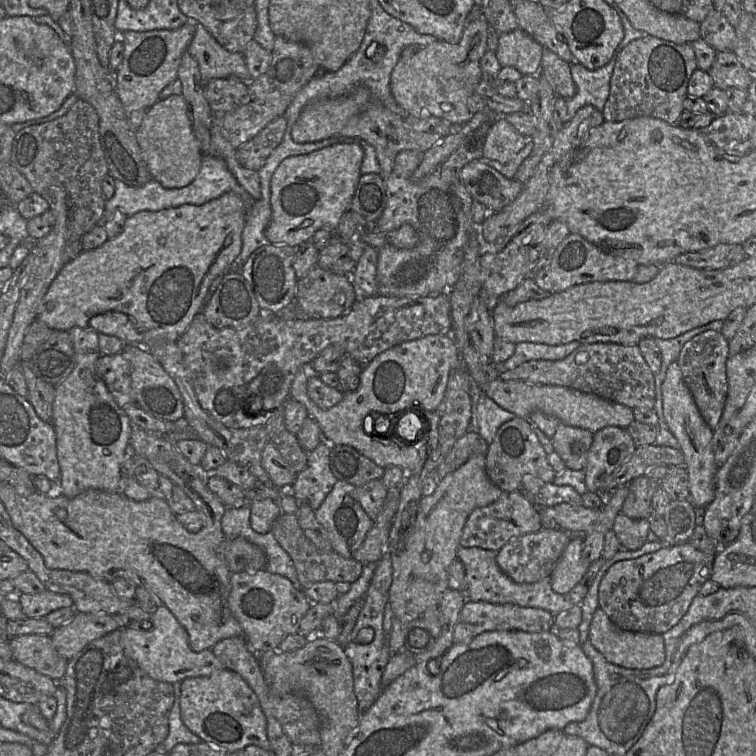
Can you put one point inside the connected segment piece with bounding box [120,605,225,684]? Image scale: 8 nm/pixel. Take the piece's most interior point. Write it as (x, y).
(163, 652)

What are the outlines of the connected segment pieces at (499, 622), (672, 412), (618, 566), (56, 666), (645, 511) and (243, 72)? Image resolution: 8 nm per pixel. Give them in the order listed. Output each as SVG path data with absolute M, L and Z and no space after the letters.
M467 599L454 628L453 642L456 645L469 644L476 636L490 631L546 632L553 629L553 623L554 615L540 608L492 604L484 601L473 602Z
M672 362L666 372L662 387L663 415L669 431L677 439L684 456L688 473L690 501L694 507L704 509L714 499L718 466L712 449L713 430L703 420L692 394L686 386L677 362Z
M685 542L617 562L601 581L599 607L622 630L662 635L681 620L701 586L710 579L714 557Z
M28 634L7 638L13 660L53 679L62 681L69 660L58 654L50 636Z
M645 476L633 479L629 484L629 493L622 507L622 514L632 519L647 519L652 513L651 501L656 489L660 486L656 481Z
M195 23L195 34L187 51L198 63L203 86L211 79L228 76L236 76L243 81L254 80L251 79L243 53L227 51L202 24Z

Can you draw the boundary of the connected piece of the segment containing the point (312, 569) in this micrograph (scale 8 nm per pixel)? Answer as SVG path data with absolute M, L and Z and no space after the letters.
M282 513L275 521L271 530L275 539L291 557L300 585L305 590L316 582L332 581L355 582L362 574L363 563L353 558L345 558L335 551L323 551L317 548L304 534L296 514Z

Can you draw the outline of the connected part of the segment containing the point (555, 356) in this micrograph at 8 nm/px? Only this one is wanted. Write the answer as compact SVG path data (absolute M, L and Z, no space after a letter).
M572 341L563 345L520 342L516 344L514 354L498 366L499 372L512 370L531 360L559 361L570 355L581 345L582 343L579 341Z

